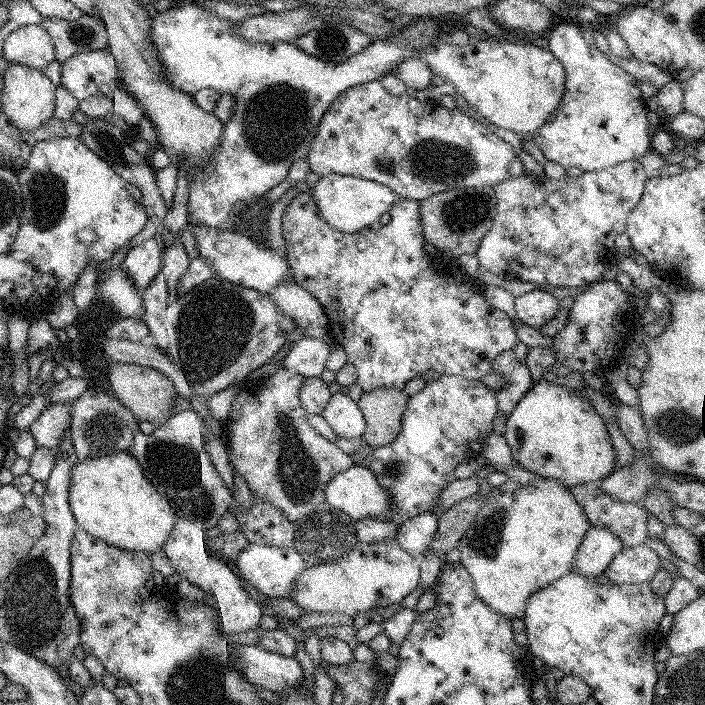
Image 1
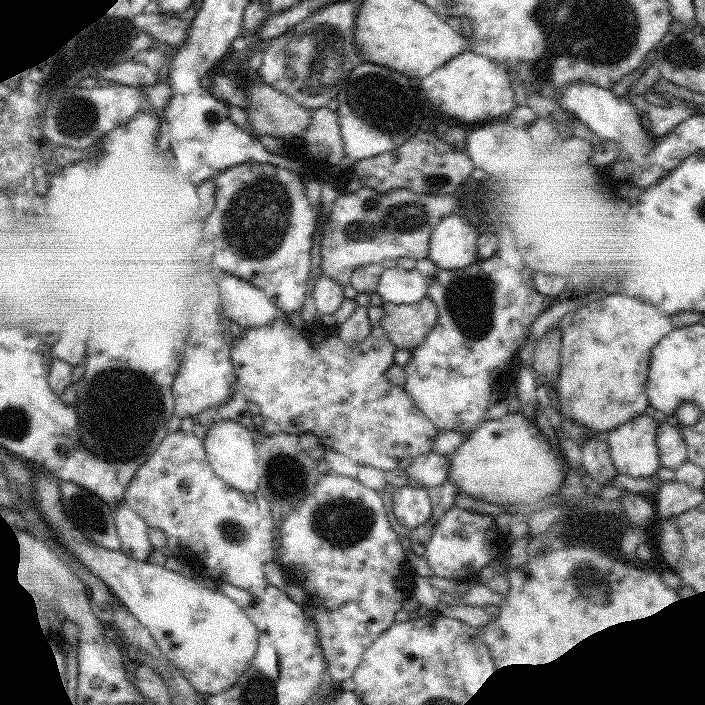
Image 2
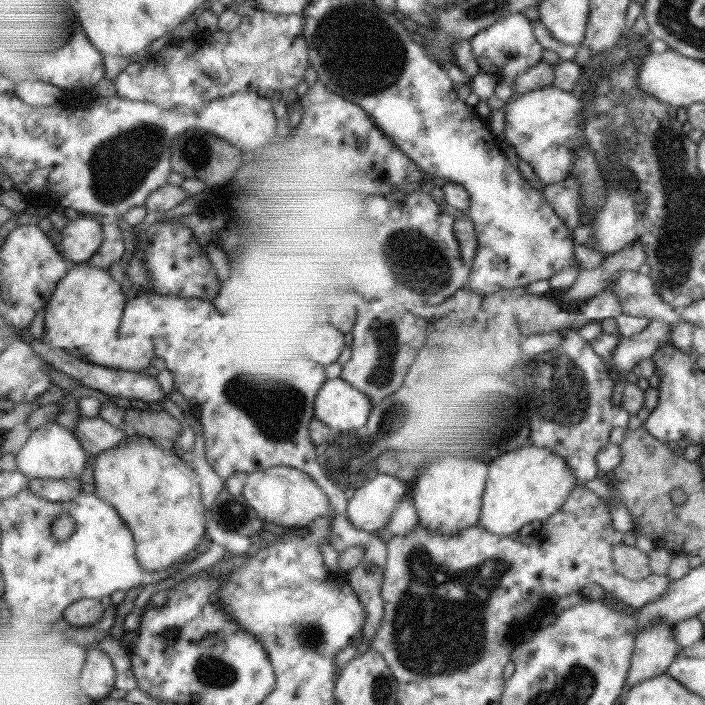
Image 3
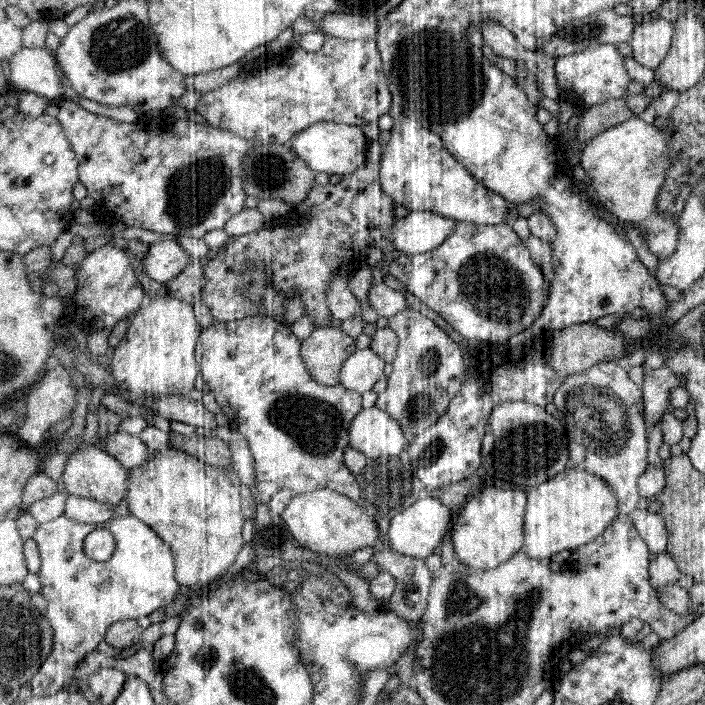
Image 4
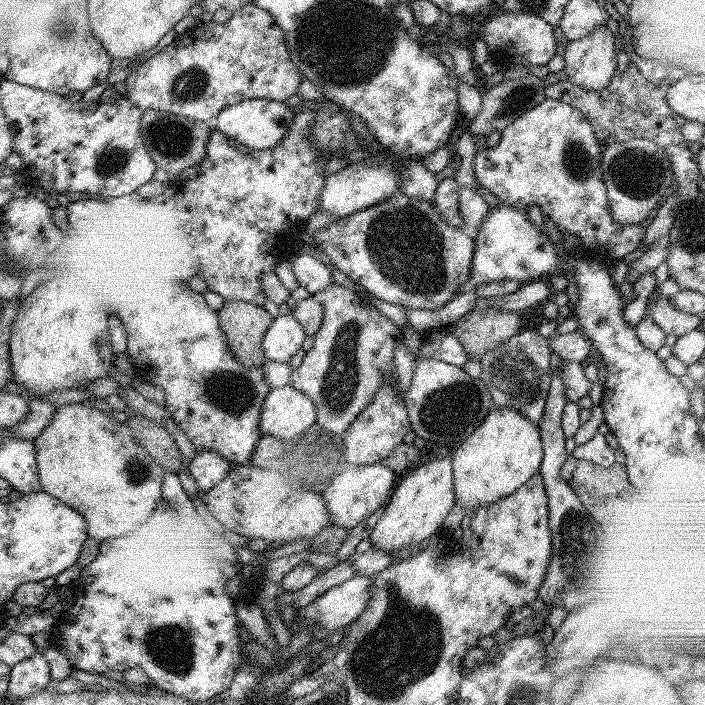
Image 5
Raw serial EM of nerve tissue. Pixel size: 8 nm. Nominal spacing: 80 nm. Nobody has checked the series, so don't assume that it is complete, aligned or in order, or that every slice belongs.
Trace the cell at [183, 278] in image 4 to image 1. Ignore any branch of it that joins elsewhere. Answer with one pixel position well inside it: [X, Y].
[517, 381]

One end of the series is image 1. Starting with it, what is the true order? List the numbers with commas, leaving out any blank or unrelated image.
1, 5, 2, 4, 3

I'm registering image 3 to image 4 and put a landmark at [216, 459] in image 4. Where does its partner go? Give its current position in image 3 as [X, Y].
[177, 436]

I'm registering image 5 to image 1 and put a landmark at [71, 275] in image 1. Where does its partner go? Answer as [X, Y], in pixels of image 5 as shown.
[555, 233]

